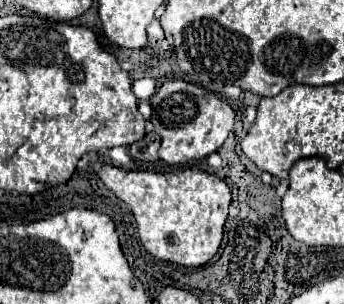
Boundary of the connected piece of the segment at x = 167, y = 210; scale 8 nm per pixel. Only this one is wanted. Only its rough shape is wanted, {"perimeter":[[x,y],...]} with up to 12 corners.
{"perimeter":[[196,168],[98,176],[132,208],[152,256],[202,266],[230,206]]}

